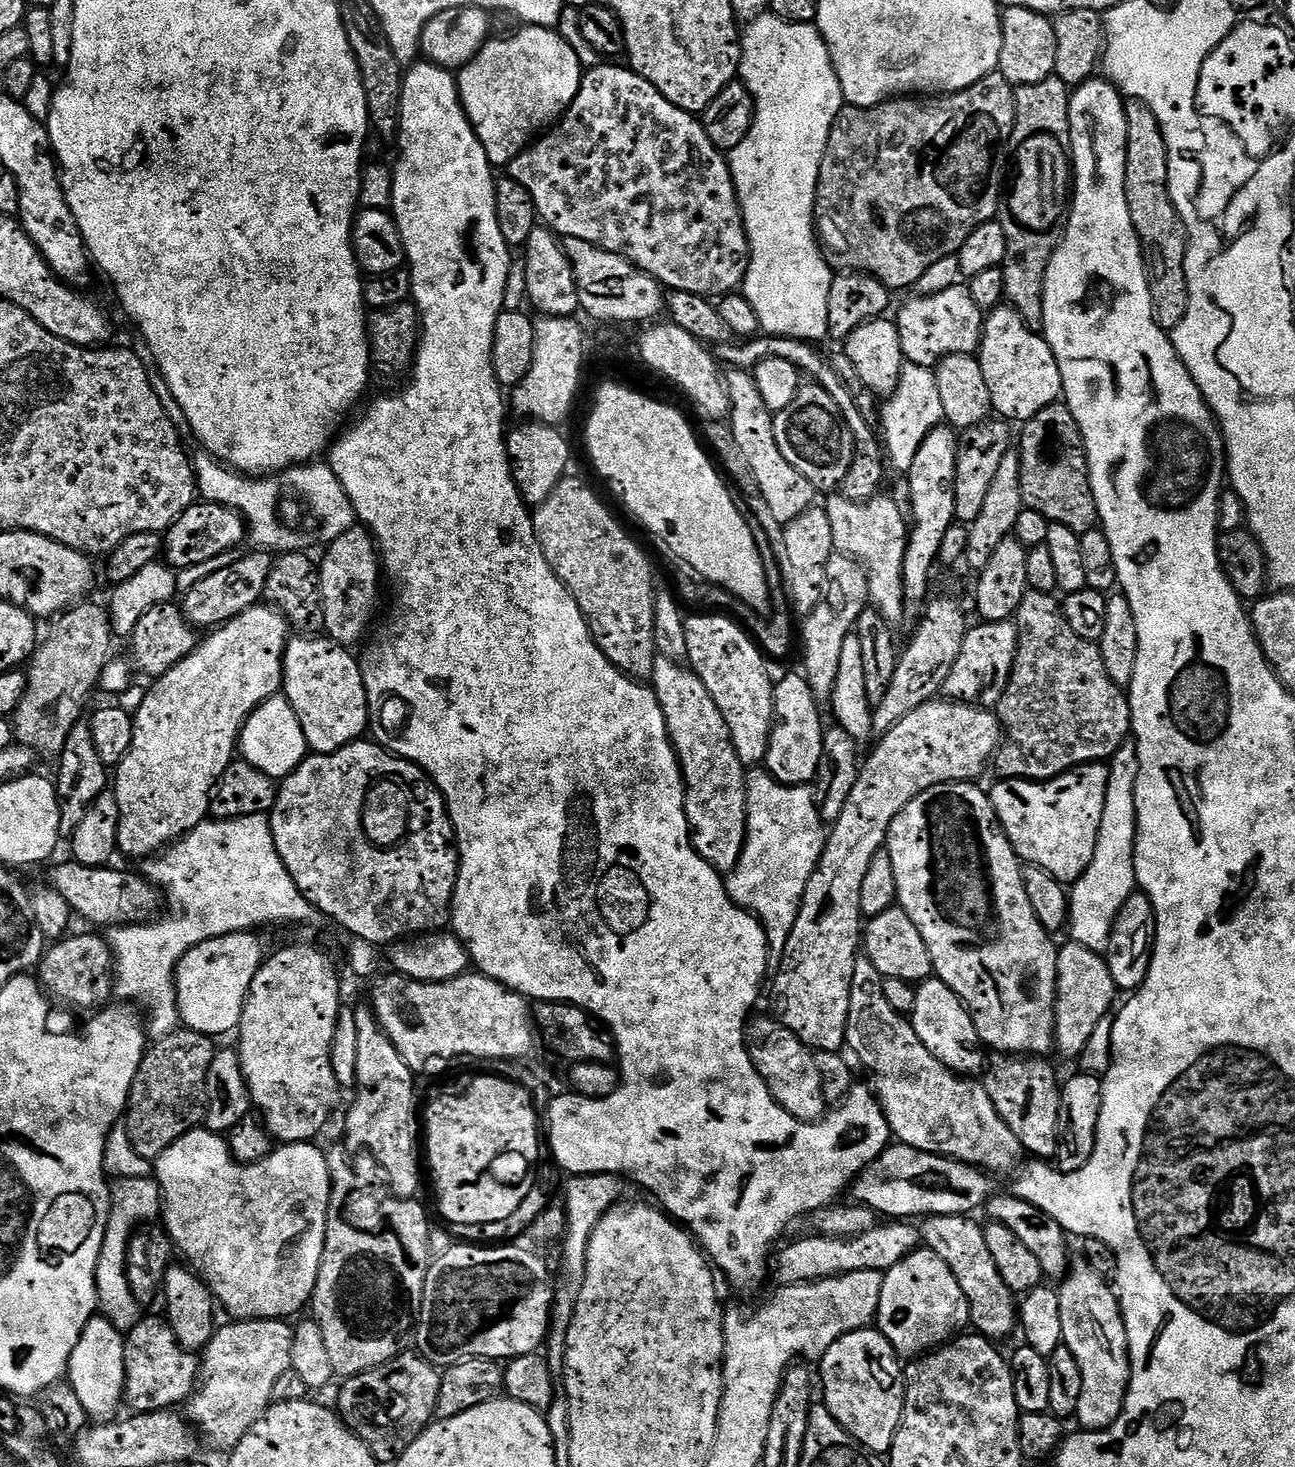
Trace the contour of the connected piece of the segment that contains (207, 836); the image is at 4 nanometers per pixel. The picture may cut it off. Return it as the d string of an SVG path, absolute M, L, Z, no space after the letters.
M267 815L243 816L242 818L238 818L237 820L218 820L215 818L205 819L204 823L199 824L198 827L196 827L192 832L187 832L186 835L180 837L179 840L175 841L175 843L173 843L171 847L169 847L167 850L161 851L159 855L157 855L155 858L149 859L147 863L145 864L148 864L148 865L146 865L145 868L142 869L143 875L147 877L147 879L151 881L151 883L155 884L157 889L159 889L159 891L163 893L163 895L166 897L167 907L168 907L168 904L170 907L172 907L172 913L170 913L169 916L165 918L165 920L157 919L155 922L149 922L146 924L125 924L123 926L113 927L111 931L109 931L112 933L110 934L107 933L106 939L108 941L109 948L112 949L112 954L114 957L114 996L115 996L115 999L120 1002L127 1002L129 1005L132 1005L132 1006L137 1006L136 1004L141 1004L141 1006L144 1007L146 1011L148 1011L149 1020L146 1020L147 1031L151 1033L151 1035L153 1032L154 1034L153 1037L156 1037L156 1038L159 1038L161 1036L169 1036L171 1032L177 1031L178 1025L181 1023L180 1009L177 1008L176 1006L176 966L177 964L180 963L181 958L185 954L187 954L187 952L189 952L191 948L193 948L194 946L198 946L199 944L201 944L202 942L206 942L207 940L213 940L214 938L218 938L219 936L229 936L231 932L247 932L249 930L256 930L256 927L258 927L259 924L284 924L287 922L287 920L289 920L289 922L292 924L320 924L320 923L325 923L325 920L326 920L326 917L323 916L321 912L319 912L319 910L317 910L317 908L315 908L315 906L312 905L311 902L309 902L307 899L305 899L305 897L301 895L300 891L296 889L296 883L294 882L292 878L290 878L290 874L286 870L286 866L282 862L280 855L278 854L276 847L274 846L274 842L272 838L272 826L271 826L269 817Z

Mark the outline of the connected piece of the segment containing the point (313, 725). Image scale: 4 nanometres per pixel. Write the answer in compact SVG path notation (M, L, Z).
M327 638L321 640L289 639L284 647L282 661L282 695L288 700L298 718L302 734L309 749L316 754L336 752L345 748L355 740L361 739L369 731L368 695L364 689L364 679L360 673L360 661L355 655L351 656L345 645Z

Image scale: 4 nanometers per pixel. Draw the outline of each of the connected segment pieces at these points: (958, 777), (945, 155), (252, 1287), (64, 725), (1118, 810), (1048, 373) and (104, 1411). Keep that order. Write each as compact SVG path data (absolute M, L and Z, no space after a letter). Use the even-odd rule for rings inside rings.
M937 698L918 706L918 710L910 710L902 722L898 722L877 740L880 741L876 749L869 754L868 761L867 756L863 761L854 782L854 790L850 790L850 798L842 814L838 814L836 823L831 825L827 833L818 866L810 882L806 882L798 918L782 949L784 957L780 960L780 969L772 980L772 996L776 999L779 1023L789 1028L813 1053L840 1052L845 1047L850 982L856 968L858 949L862 944L862 878L866 878L866 870L870 870L874 854L885 847L888 828L901 810L910 806L914 798L918 798L918 794L939 784L972 782L977 779L975 776L982 775L984 767L993 763L996 749L1002 743L1002 729L995 711L987 707Z
M999 71L991 72L986 78L974 82L974 86L964 88L960 92L941 95L939 98L893 98L873 108L841 108L832 123L816 187L814 231L828 267L843 270L848 274L872 276L889 290L911 289L922 278L922 274L926 274L926 270L934 266L934 262L947 256L956 256L964 245L964 239L973 230L997 219L1002 188L997 177L996 180L992 177L992 167L996 164L996 151L1005 147L1008 135L1012 133L1015 117L1016 93L1013 85L1009 84L1008 79L1000 75Z
M193 1130L188 1132L182 1138L178 1138L178 1142L174 1142L167 1148L163 1154L157 1156L154 1161L154 1179L156 1185L160 1188L160 1207L158 1209L159 1215L164 1215L164 1221L162 1221L162 1227L165 1232L168 1233L169 1240L172 1241L175 1251L180 1252L189 1260L187 1263L190 1265L191 1271L195 1272L205 1284L208 1285L209 1292L212 1293L215 1303L220 1304L229 1312L229 1317L235 1318L236 1320L284 1320L292 1316L300 1307L307 1305L312 1299L312 1290L316 1285L316 1278L318 1276L318 1266L320 1265L320 1258L323 1254L324 1248L324 1231L326 1230L326 1218L328 1217L328 1195L331 1192L331 1180L328 1174L328 1166L330 1163L329 1157L324 1157L324 1152L320 1148L315 1148L317 1145L312 1142L305 1142L302 1144L284 1144L283 1146L277 1147L275 1150L269 1152L265 1160L259 1160L256 1164L239 1164L234 1157L232 1152L228 1149L228 1141L223 1135L209 1132L207 1130Z
M81 602L55 617L51 621L52 629L45 636L43 633L27 661L28 684L10 717L19 747L36 750L43 740L62 742L74 726L80 703L94 692L103 668L113 655L109 613L88 603Z
M1125 742L1116 751L1108 769L1106 786L1106 806L1102 810L1102 822L1098 830L1098 842L1094 846L1094 858L1090 866L1076 883L1071 885L1068 901L1067 931L1072 931L1071 939L1077 944L1086 946L1091 952L1103 953L1108 947L1108 939L1114 926L1118 910L1137 891L1136 867L1136 775L1138 774L1135 743Z
M1011 306L995 308L987 313L984 333L980 335L978 359L982 378L990 390L992 408L997 417L1009 422L1023 422L1034 418L1046 406L1061 399L1064 387L1058 362L1039 331L1031 332L1029 321L1020 317Z
M94 1316L84 1328L68 1360L66 1378L85 1415L95 1423L107 1423L123 1405L125 1388L123 1333L103 1316Z

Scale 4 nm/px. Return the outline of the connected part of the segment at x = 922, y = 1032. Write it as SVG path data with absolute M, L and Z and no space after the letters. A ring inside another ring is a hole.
M929 978L917 987L910 1023L912 1032L918 1034L922 1046L930 1050L930 1054L942 1067L961 1078L977 1075L975 1072L984 1064L985 1052L980 1043L980 1035L967 1008L942 981Z

